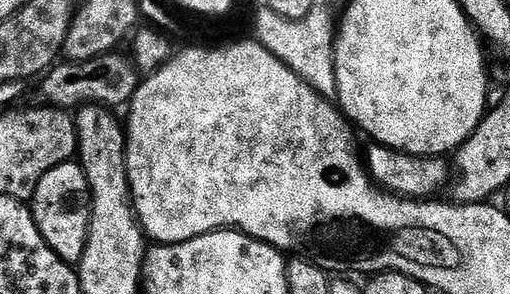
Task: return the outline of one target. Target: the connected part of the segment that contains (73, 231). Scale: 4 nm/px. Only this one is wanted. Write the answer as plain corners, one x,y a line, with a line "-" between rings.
68,162
49,170
35,191
29,207
35,217
35,225
45,238
47,245
62,260
72,266
83,258
87,245
87,232
91,229
91,184
87,180
87,168
79,162

